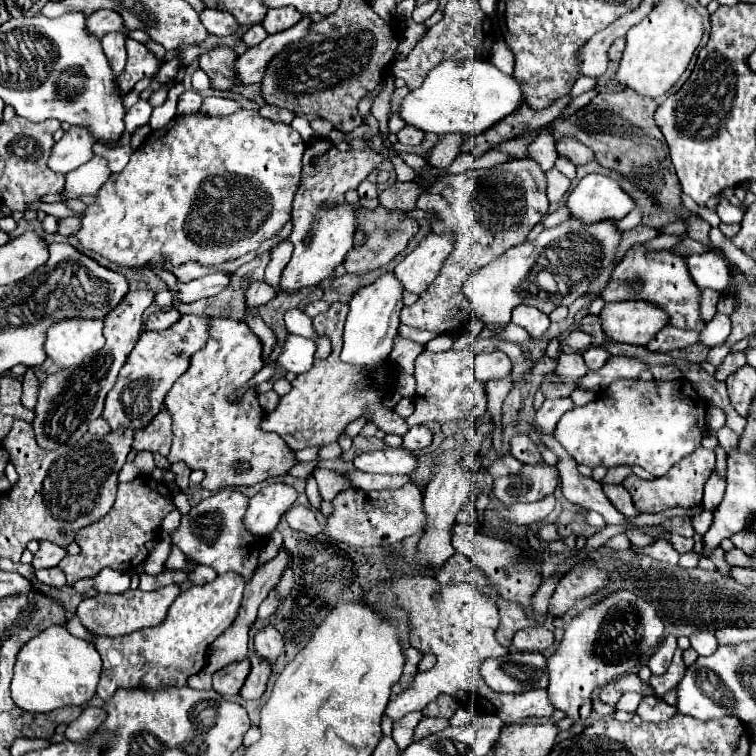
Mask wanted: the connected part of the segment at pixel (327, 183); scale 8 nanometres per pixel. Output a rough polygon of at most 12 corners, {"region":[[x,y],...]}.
{"region":[[307,142],[281,290],[329,278],[353,248],[345,192],[387,156]]}

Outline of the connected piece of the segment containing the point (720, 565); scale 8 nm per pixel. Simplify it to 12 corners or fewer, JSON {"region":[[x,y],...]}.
{"region":[[715,548],[711,560],[723,576],[731,576],[733,564],[727,562],[725,550]]}

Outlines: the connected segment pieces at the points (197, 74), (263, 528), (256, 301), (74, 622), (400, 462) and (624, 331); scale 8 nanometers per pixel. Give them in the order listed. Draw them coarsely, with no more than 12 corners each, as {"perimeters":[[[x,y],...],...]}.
{"perimeters":[[[201,70],[192,75],[192,86],[202,91],[210,86],[210,78]],[[285,482],[259,490],[245,516],[255,536],[275,530],[279,518],[297,500]],[[254,282],[245,306],[267,304],[275,290],[267,282]],[[77,616],[66,626],[74,636],[94,644],[93,634],[81,624]],[[401,448],[363,453],[353,460],[361,471],[409,474],[417,458]],[[647,300],[611,302],[599,314],[617,342],[647,344],[667,312]]]}

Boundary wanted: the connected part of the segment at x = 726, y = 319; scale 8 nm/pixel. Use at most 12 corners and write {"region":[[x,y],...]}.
{"region":[[715,314],[705,324],[699,344],[717,346],[732,330],[730,317]]}

